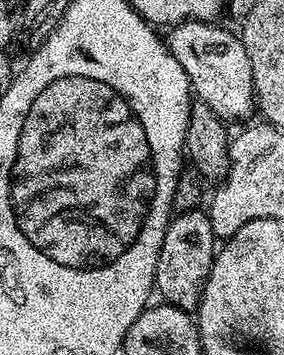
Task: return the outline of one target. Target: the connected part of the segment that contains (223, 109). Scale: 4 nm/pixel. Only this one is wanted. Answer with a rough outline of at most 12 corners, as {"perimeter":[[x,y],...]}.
{"perimeter":[[184,20],[166,43],[196,100],[225,122],[256,103],[239,35]]}

